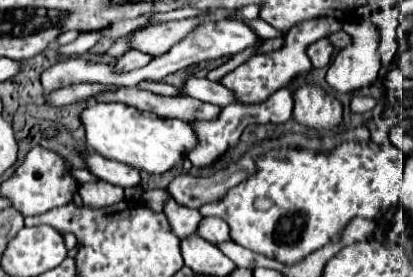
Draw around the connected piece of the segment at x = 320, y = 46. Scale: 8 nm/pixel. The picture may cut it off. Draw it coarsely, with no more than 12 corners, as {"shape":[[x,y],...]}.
{"shape":[[327,39],[309,45],[313,67],[329,65],[333,45]]}

